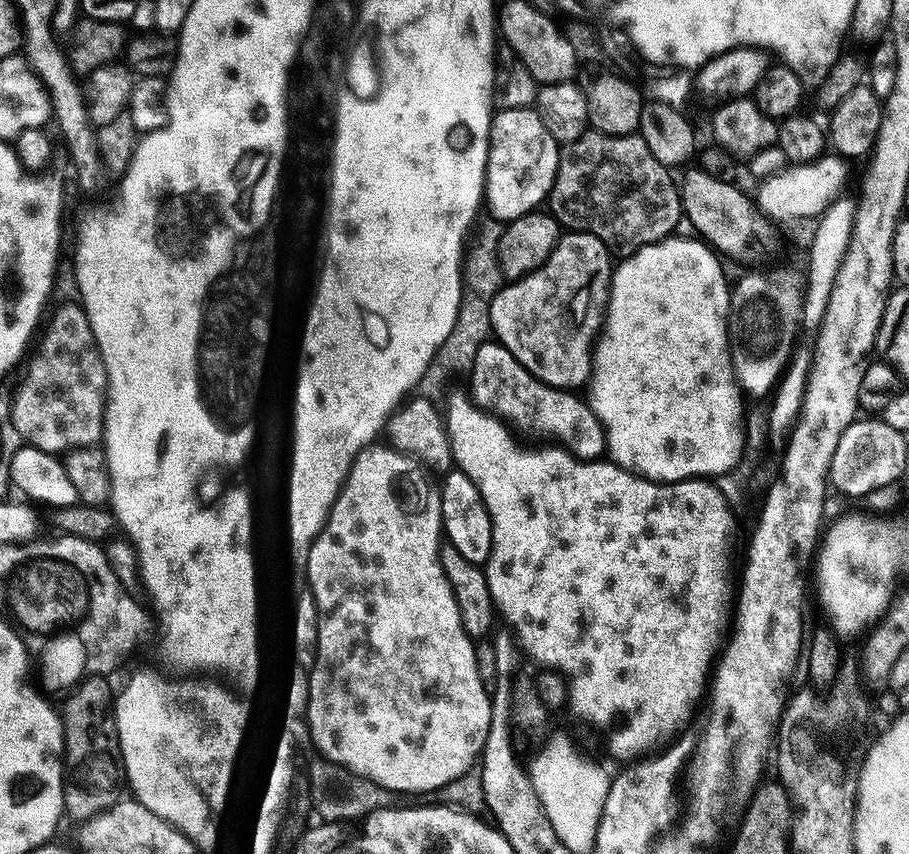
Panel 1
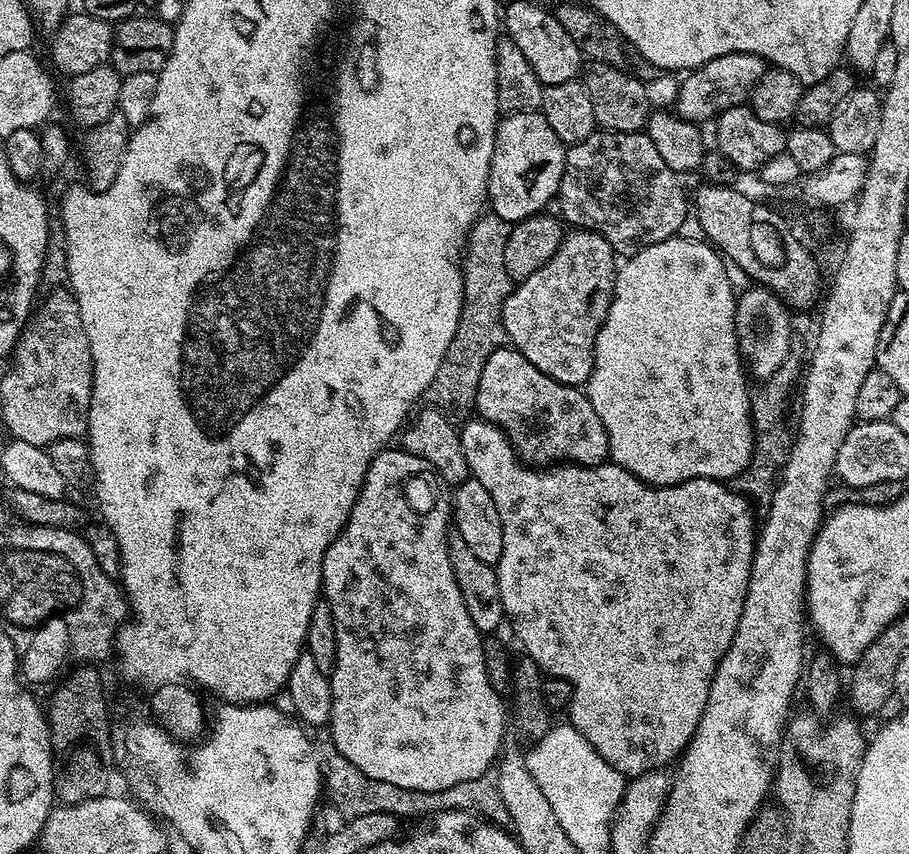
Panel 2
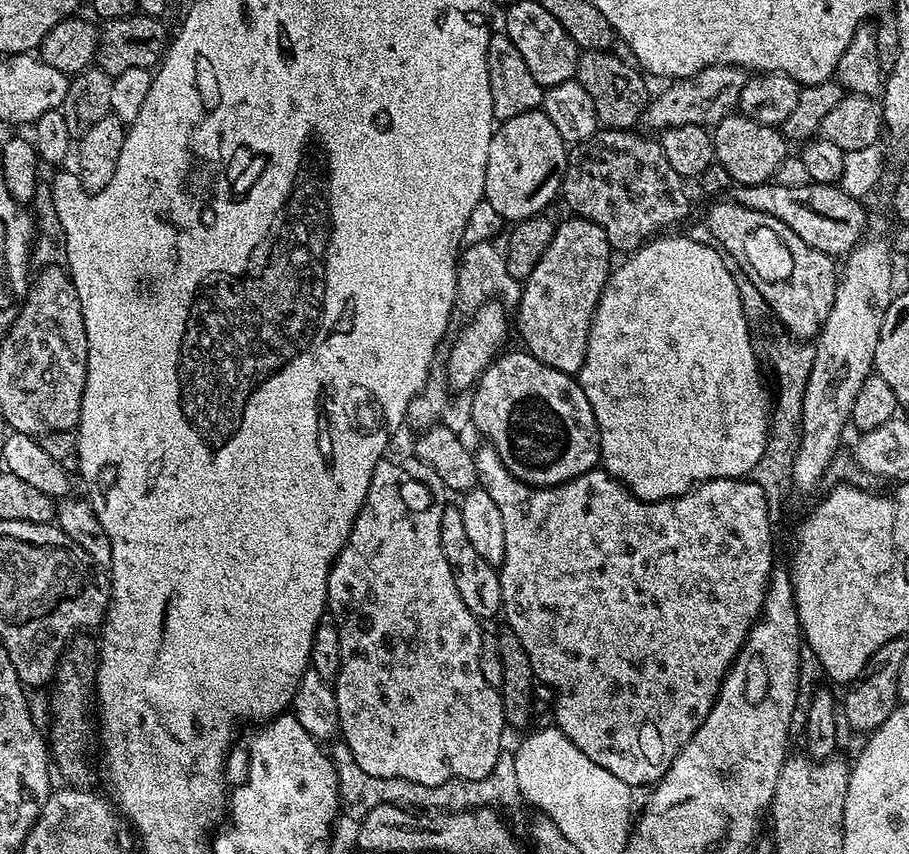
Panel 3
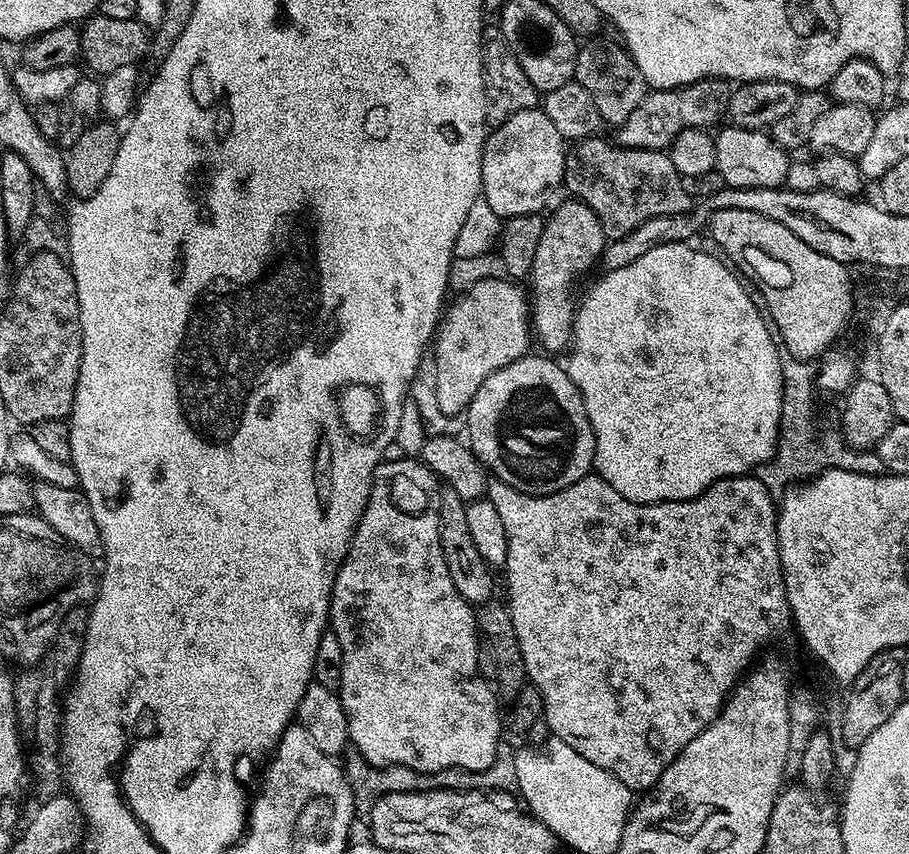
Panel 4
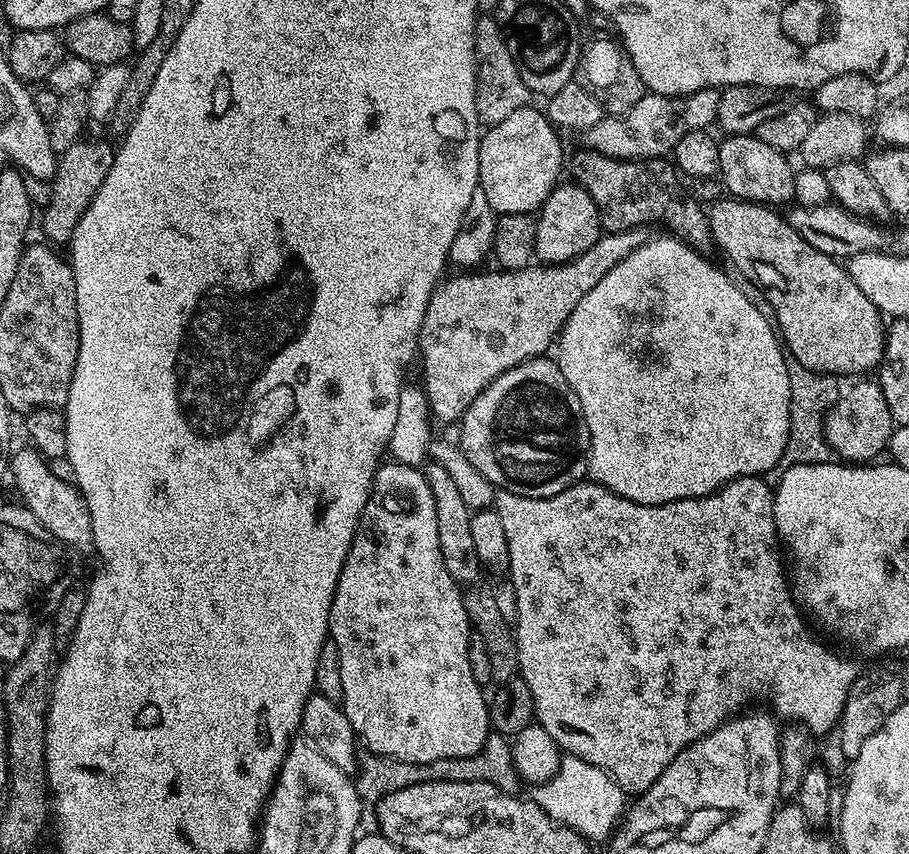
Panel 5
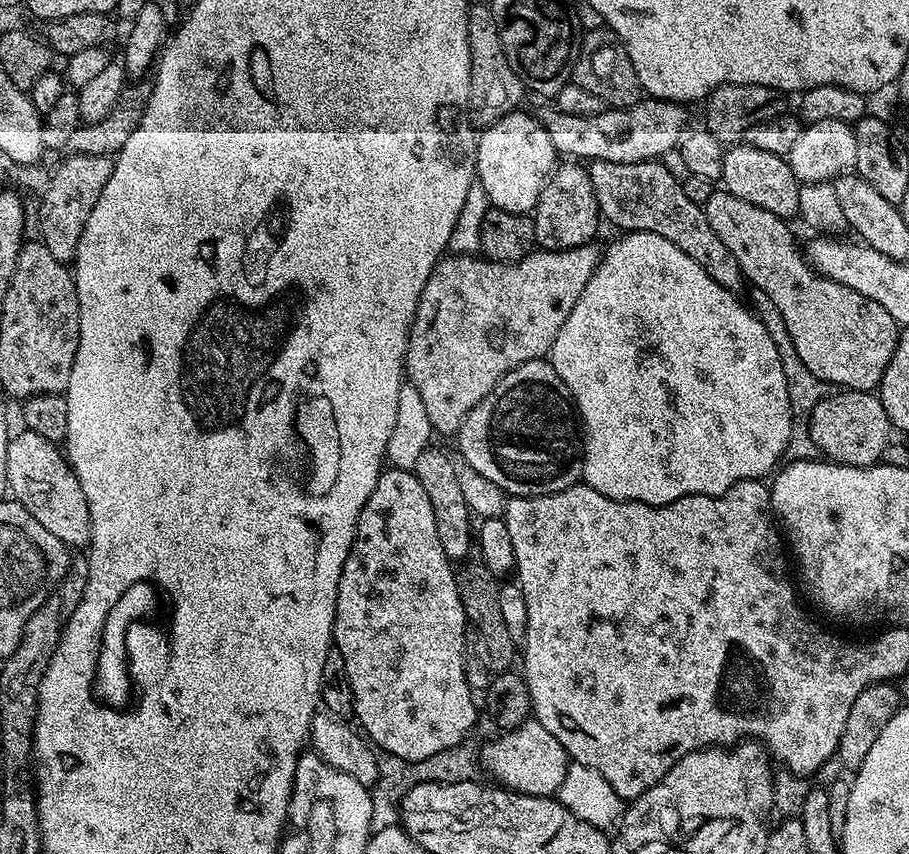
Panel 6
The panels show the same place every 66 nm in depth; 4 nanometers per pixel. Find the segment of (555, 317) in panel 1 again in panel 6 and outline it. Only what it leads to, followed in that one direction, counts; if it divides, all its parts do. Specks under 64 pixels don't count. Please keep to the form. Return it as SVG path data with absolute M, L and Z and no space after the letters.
M564 162L553 168L536 203L534 219L537 245L549 252L581 248L597 239L596 231L602 225L602 217L594 198L594 186L590 186L588 170L583 163Z

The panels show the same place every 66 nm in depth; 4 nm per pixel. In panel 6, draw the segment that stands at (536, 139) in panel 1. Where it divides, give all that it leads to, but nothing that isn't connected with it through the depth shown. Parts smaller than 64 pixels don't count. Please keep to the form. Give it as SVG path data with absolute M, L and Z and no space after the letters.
M517 110L479 133L476 142L476 180L485 188L493 208L507 212L531 213L544 184L558 164L558 153L550 134L535 115Z

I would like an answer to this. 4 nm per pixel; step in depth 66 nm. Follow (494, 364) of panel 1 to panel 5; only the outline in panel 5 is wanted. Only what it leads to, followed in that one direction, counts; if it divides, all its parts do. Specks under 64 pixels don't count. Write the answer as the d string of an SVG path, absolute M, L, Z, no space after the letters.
M552 358L527 360L494 378L458 421L460 449L474 462L474 470L482 474L498 490L513 492L526 498L550 498L562 494L570 486L588 476L588 451L591 450L586 418L582 406L570 390L570 382L562 378L560 365Z

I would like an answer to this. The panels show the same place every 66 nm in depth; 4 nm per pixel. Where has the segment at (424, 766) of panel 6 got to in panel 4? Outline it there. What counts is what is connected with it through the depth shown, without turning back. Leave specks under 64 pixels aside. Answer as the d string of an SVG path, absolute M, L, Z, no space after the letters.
M347 747L342 753L342 767L345 776L348 777L348 785L354 798L354 806L357 813L366 814L374 806L374 802L386 794L402 794L403 792L432 792L436 788L458 788L467 790L479 788L481 790L500 790L504 784L503 763L497 762L485 772L467 772L461 768L451 768L441 772L419 772L410 770L410 766L386 766L385 768L375 768L357 748Z

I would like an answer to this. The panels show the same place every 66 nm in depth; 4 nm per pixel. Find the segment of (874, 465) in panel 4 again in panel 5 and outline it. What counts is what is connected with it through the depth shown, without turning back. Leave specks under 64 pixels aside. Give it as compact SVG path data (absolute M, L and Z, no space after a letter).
M793 359L788 360L787 372L791 386L790 430L781 465L792 467L829 463L834 453L824 437L823 419L825 412L836 404L842 394L841 381L830 374L812 372Z

